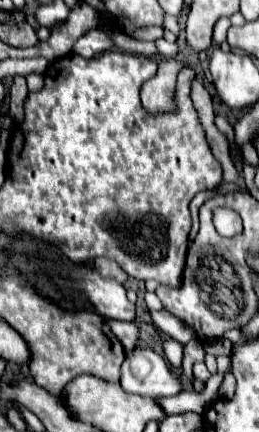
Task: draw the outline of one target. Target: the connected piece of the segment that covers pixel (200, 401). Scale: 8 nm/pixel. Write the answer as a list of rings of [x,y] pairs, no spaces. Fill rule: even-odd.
[[[216,373],[210,379],[210,385],[206,385],[206,389],[202,393],[196,391],[182,391],[174,397],[162,397],[158,399],[158,405],[164,409],[166,415],[172,413],[182,413],[182,411],[196,411],[200,415],[204,415],[212,403],[218,399],[218,387],[220,387],[222,375]]]

